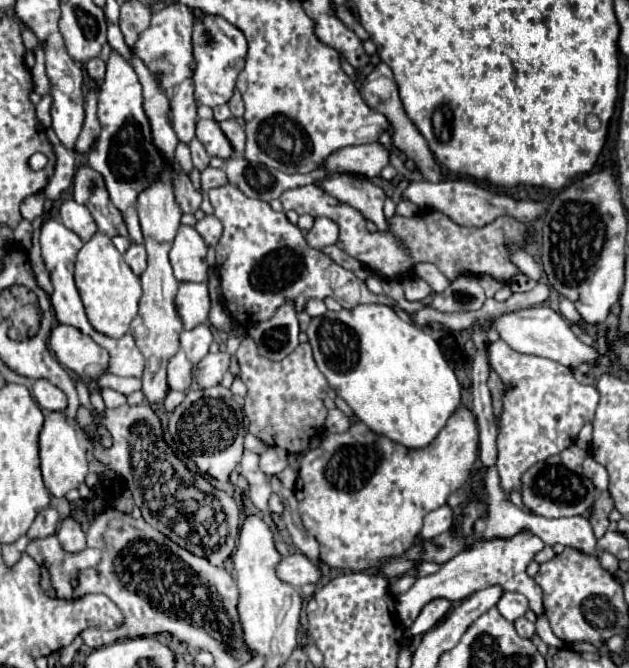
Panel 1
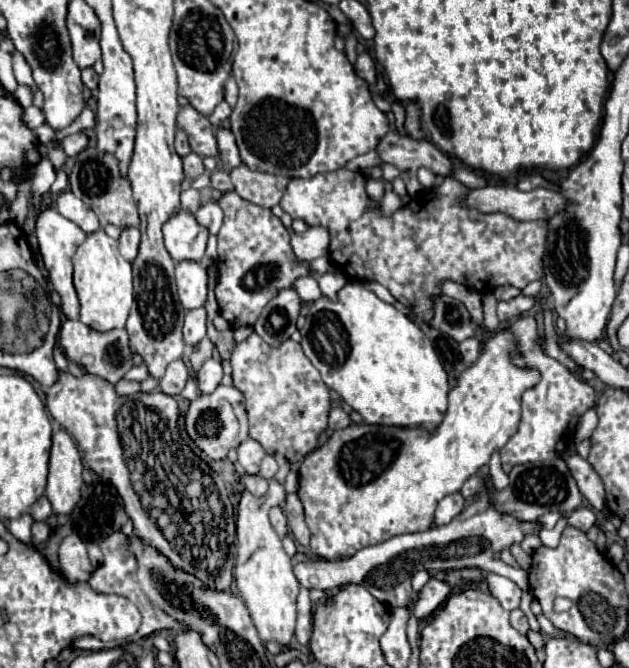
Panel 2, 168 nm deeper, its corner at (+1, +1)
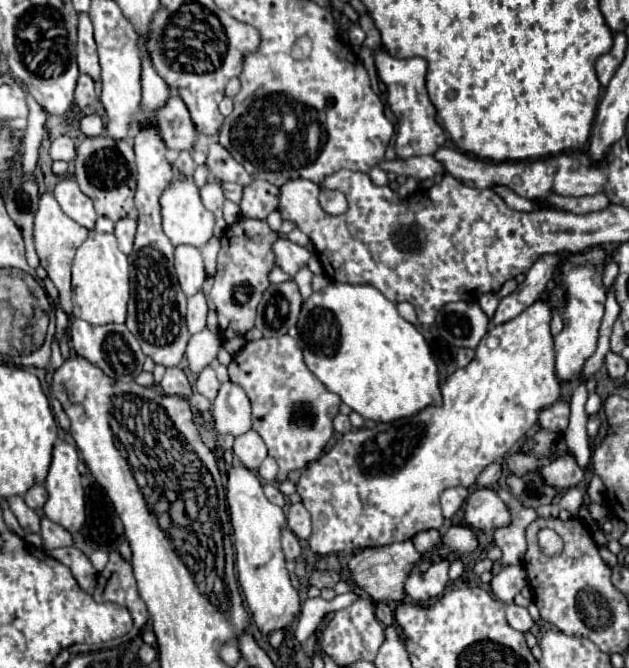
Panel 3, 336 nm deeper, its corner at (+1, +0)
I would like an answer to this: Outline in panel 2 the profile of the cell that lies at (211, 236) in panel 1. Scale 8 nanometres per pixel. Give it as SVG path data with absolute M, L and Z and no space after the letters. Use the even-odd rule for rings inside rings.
M209 200L209 202L201 204L201 208L195 212L195 216L197 216L197 222L201 226L207 226L211 234L219 232L221 222L223 222L223 210L215 200Z

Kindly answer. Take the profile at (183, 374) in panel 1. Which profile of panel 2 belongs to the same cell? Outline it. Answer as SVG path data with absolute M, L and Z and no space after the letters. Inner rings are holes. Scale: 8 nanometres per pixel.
M177 360L177 362L171 362L171 366L167 368L167 372L161 378L161 384L159 386L161 386L161 392L167 392L171 396L177 396L185 388L187 380L189 380L187 368L185 368L183 360Z

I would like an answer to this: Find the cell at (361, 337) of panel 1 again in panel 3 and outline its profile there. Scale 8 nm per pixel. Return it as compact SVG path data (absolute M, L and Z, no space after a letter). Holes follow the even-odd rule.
M329 283L325 289L313 293L303 303L297 331L299 347L305 355L309 371L363 419L385 423L417 415L429 405L439 407L443 403L439 371L427 341L413 323L405 321L397 313L395 303L385 299L383 293L371 285Z

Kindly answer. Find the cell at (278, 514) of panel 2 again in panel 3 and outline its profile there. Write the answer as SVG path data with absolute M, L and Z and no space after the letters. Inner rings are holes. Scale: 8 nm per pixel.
M289 527L281 529L281 541L283 541L283 551L287 559L299 559L301 547L299 547L299 539L295 537L295 533Z

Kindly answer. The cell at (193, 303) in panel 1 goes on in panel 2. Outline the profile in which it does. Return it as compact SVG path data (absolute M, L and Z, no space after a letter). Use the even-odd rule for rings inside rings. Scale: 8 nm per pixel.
M183 260L175 264L175 278L179 298L185 310L193 310L205 304L207 300L207 272L201 262Z

